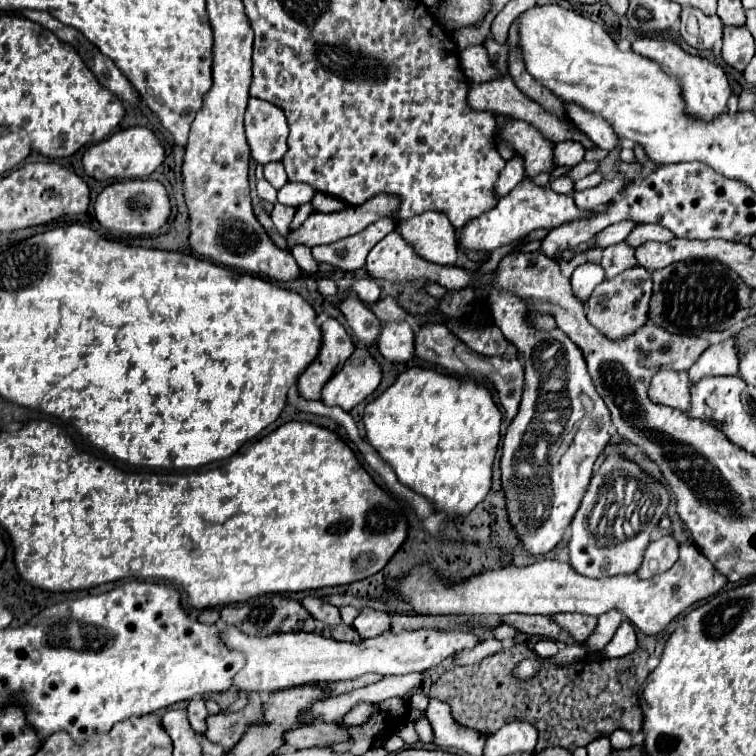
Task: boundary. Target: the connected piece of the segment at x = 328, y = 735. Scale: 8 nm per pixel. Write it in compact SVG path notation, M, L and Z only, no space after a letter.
M326 722L302 724L300 728L284 732L284 744L290 750L328 746L332 742L342 742L342 740L348 740L348 732L342 730L340 724L326 724Z

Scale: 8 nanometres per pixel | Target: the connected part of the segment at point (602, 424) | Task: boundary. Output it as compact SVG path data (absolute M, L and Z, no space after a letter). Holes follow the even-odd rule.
M490 290L488 306L496 326L502 330L506 340L512 342L522 352L522 358L524 358L526 388L524 388L518 416L508 426L502 442L502 458L500 458L502 478L500 480L502 480L508 520L514 532L518 534L518 540L524 552L530 556L540 556L540 554L548 554L562 540L564 530L570 526L592 478L592 466L594 466L594 460L598 458L596 446L610 444L612 420L604 400L598 396L592 384L582 352L578 352L578 346L566 334L562 334L562 330L550 330L550 332L534 330L526 322L528 312L522 300L518 300L516 296L508 292ZM582 396L590 398L590 408L584 406Z

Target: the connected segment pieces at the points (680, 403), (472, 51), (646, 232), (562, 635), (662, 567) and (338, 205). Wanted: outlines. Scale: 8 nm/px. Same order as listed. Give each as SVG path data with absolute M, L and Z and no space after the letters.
M662 370L654 376L650 384L650 398L678 408L686 410L690 408L690 380L686 372L674 372L674 370Z
M470 46L460 52L460 64L462 72L470 82L486 82L494 76L500 76L500 72L494 70L494 66L488 60L488 54L484 46Z
M638 224L638 228L634 228L634 232L626 238L626 244L632 248L638 248L640 244L644 244L648 240L668 242L672 238L674 238L674 234L660 224Z
M506 614L502 616L502 622L516 628L524 634L536 634L546 636L558 642L574 642L574 638L564 632L556 622L552 622L548 616L530 616L530 614Z
M662 536L658 540L652 540L644 550L644 558L636 576L652 578L656 574L670 570L676 560L678 560L678 542L672 536Z
M316 192L314 198L312 198L312 206L314 206L314 212L340 212L346 208L346 204L330 194L322 194L322 192Z

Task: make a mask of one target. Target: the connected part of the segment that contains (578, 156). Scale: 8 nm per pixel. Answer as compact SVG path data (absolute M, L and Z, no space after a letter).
M574 140L554 144L554 164L556 166L574 166L584 158L584 146Z

